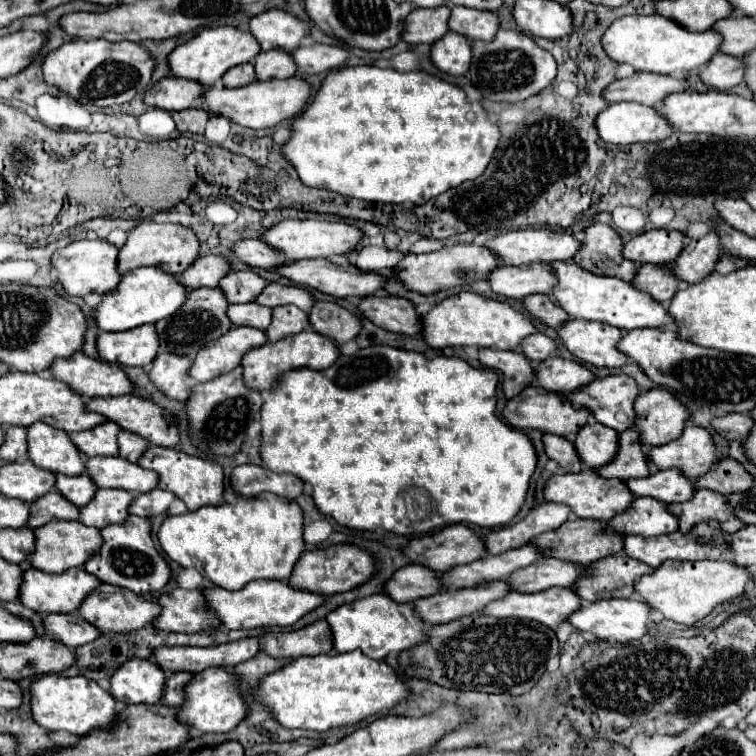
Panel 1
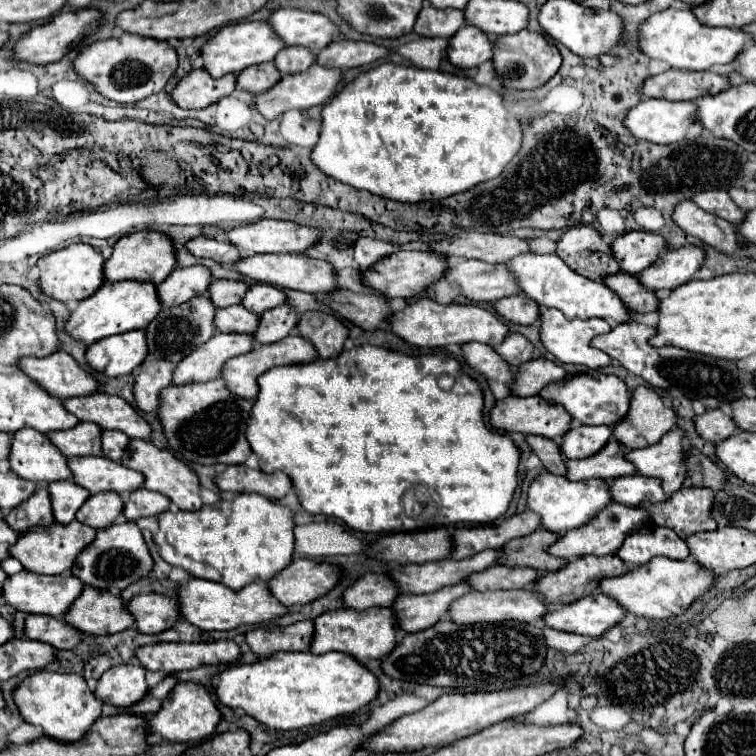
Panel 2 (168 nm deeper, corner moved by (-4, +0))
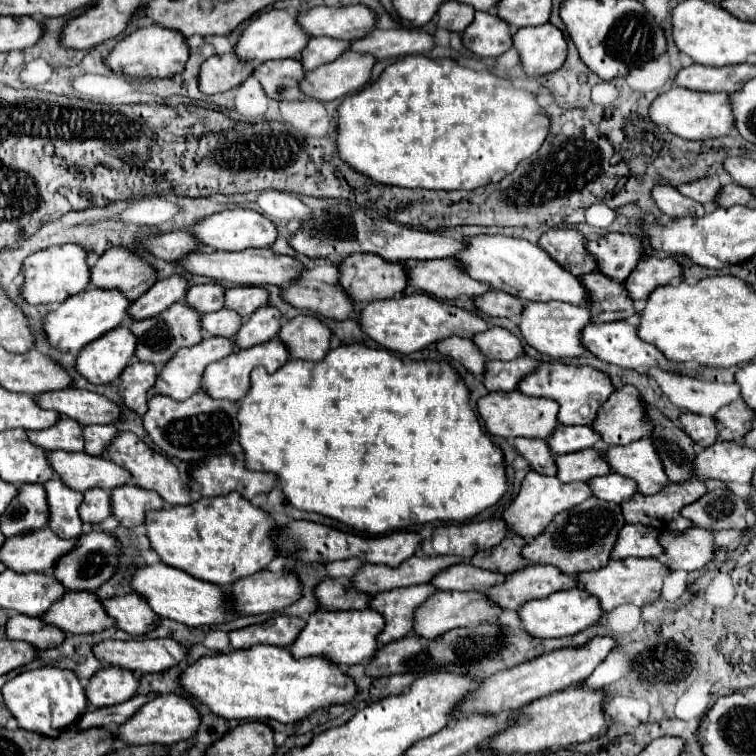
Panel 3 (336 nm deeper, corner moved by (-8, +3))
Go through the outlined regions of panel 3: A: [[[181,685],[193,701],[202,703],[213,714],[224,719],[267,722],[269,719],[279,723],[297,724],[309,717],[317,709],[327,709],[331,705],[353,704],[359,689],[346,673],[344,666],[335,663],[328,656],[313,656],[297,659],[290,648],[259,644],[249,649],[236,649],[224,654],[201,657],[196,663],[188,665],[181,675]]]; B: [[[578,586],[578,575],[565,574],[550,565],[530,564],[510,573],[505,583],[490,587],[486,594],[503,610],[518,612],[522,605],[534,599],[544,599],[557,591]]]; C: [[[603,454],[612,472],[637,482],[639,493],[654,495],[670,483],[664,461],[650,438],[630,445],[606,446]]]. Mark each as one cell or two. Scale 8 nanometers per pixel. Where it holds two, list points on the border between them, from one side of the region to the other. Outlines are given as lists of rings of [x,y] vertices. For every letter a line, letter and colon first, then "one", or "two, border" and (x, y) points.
A: one
B: one
C: one

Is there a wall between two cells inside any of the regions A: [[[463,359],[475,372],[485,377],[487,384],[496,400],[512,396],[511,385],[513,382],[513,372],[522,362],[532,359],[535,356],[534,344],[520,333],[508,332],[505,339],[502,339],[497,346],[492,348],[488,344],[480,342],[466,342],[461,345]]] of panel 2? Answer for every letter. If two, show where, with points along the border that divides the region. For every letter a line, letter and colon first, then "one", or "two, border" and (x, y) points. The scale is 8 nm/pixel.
A: two, border (494, 348), (507, 363), (515, 367)

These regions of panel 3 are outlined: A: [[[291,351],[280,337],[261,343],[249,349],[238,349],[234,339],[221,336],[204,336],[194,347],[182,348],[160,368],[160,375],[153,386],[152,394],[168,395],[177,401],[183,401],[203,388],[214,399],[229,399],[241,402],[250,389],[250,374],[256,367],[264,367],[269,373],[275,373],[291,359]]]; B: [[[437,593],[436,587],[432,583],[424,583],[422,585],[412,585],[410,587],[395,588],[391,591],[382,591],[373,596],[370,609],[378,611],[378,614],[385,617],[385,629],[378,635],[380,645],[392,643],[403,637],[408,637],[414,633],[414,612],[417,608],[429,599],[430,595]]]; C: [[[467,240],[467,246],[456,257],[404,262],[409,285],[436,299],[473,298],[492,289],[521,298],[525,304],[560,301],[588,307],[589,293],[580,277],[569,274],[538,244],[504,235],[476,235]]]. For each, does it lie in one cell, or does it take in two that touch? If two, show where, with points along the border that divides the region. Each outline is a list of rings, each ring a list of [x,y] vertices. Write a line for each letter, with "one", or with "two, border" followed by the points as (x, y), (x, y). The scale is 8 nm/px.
A: two, border (238, 349), (215, 360), (203, 371), (201, 387)
B: one
C: two, border (453, 257), (464, 264), (465, 269), (473, 278), (485, 282), (491, 288)

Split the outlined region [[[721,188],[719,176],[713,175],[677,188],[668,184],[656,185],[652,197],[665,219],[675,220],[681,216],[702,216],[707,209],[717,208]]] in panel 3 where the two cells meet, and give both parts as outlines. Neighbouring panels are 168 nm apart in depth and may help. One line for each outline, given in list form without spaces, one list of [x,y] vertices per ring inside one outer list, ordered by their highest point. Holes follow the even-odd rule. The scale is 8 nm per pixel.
[[[716,175],[696,179],[691,183],[681,184],[680,187],[677,187],[682,195],[698,201],[707,209],[718,207],[717,199],[721,188],[721,181]]]
[[[668,184],[656,185],[652,189],[652,197],[667,220],[679,219],[681,216],[702,216],[707,210],[701,203],[685,197],[676,187]]]

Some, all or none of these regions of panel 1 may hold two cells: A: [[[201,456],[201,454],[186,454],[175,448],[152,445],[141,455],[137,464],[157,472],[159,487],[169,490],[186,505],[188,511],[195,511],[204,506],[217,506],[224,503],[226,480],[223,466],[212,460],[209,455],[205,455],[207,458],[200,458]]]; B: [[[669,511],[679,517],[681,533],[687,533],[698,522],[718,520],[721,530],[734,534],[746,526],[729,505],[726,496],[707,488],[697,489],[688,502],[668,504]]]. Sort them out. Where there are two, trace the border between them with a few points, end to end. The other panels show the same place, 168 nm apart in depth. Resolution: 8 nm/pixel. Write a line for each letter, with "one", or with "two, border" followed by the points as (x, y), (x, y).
A: one
B: one

